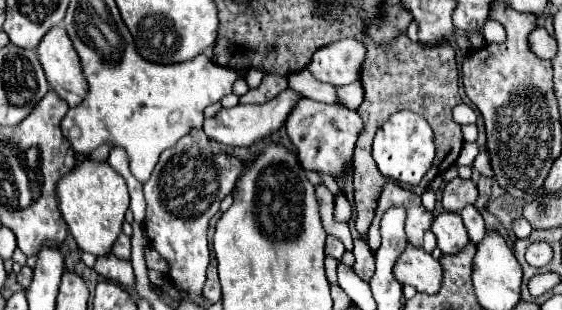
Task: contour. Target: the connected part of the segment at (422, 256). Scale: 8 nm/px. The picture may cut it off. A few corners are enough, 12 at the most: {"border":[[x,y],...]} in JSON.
{"border":[[407,244],[395,278],[417,292],[437,294],[443,266]]}

